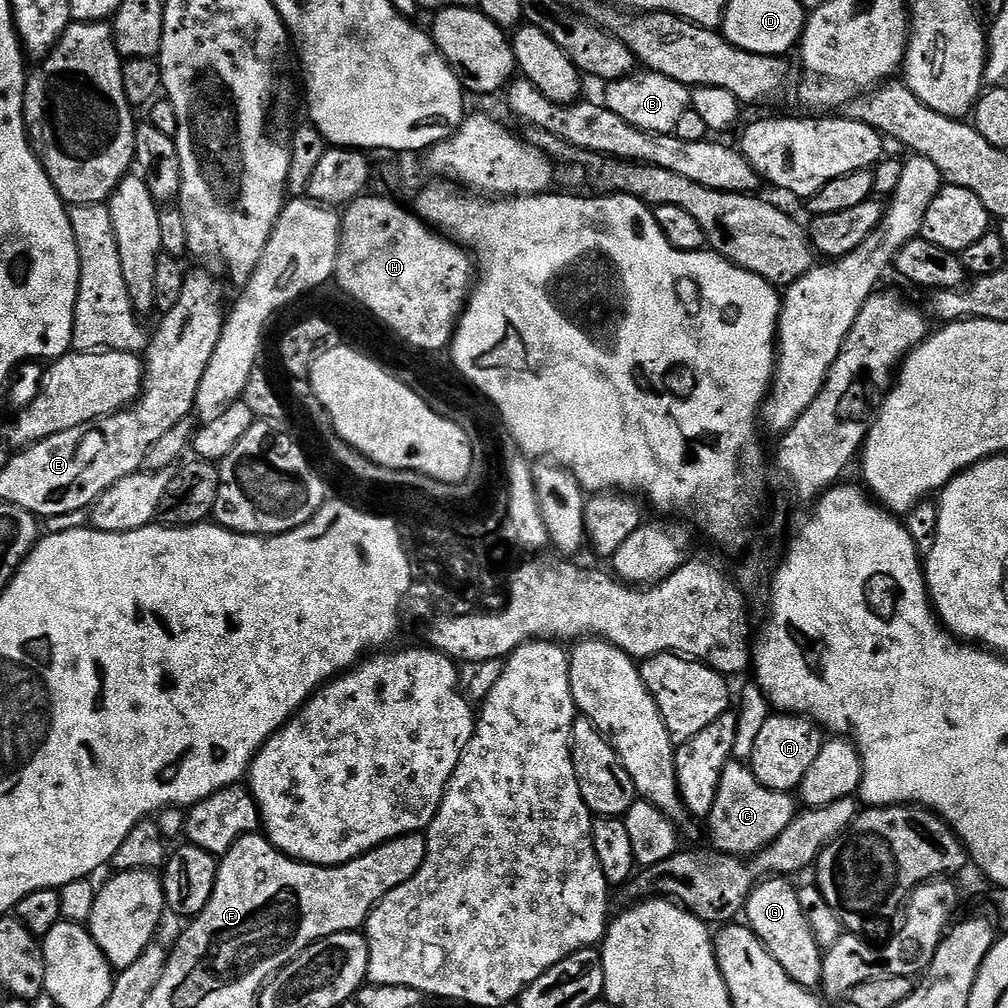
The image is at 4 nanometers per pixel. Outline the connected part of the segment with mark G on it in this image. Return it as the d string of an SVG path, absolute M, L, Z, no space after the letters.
M788 878L761 879L748 895L748 904L743 910L743 915L748 916L747 927L751 928L752 933L764 943L766 950L774 958L774 962L778 962L778 966L782 966L782 970L786 970L786 974L790 974L790 978L794 978L794 982L798 982L798 986L816 990L822 985L824 952L814 938L814 930L810 930L810 922L802 910L797 885L792 885L790 881L791 879Z

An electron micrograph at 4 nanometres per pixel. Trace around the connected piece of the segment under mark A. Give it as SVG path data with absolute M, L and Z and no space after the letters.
M769 715L764 727L759 731L758 738L755 739L750 759L754 778L758 778L763 788L769 788L775 792L795 793L806 778L810 766L814 766L814 760L818 758L825 739L825 733L820 725L806 716Z

